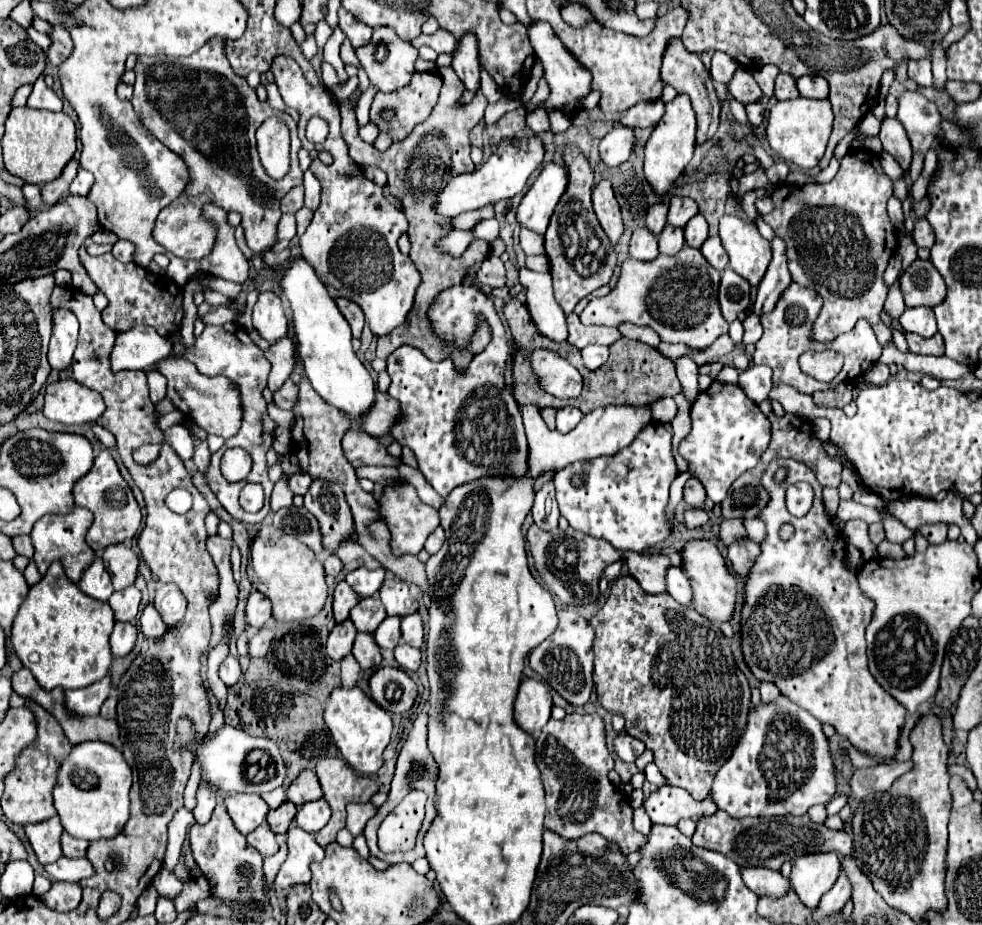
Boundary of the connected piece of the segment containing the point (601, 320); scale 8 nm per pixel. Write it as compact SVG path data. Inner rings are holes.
M684 246L678 256L658 256L650 262L624 260L616 288L606 298L596 298L580 314L584 326L618 326L632 322L650 326L662 342L682 342L692 350L706 350L720 334L728 332L718 304L720 272L716 272L700 250Z

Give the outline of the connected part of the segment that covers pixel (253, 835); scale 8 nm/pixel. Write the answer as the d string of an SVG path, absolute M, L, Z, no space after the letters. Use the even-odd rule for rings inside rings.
M264 822L262 826L258 826L256 830L252 830L248 836L248 842L262 854L262 856L270 856L278 852L278 842L276 842L276 834L270 830L270 826Z

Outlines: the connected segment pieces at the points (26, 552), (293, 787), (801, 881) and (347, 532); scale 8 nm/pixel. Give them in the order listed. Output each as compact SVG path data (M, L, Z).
M16 536L16 538L12 538L12 546L14 546L14 550L18 552L18 554L22 554L22 556L26 556L26 558L30 558L32 556L32 542L30 542L30 536Z
M302 770L300 776L288 788L288 800L294 802L296 806L302 806L318 798L322 798L322 790L316 774L312 770Z
M822 852L822 854L806 854L794 860L790 884L800 896L800 900L814 908L820 898L834 886L838 878L838 854Z
M314 480L304 496L304 506L320 522L320 534L328 554L334 554L348 538L354 538L352 512L336 482Z

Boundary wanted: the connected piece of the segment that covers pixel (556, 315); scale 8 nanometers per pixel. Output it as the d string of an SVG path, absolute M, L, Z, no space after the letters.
M520 268L519 281L526 288L526 306L540 334L554 342L564 342L568 338L566 316L554 300L550 274Z

